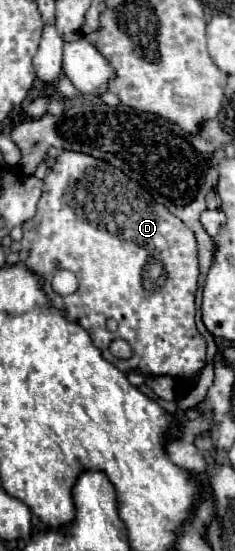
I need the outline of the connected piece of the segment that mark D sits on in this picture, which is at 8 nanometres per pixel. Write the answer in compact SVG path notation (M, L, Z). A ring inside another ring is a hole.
M62 152L48 176L44 178L44 192L38 202L38 212L32 220L22 224L22 250L20 262L44 278L44 292L50 298L54 308L60 308L66 320L80 324L92 336L92 342L100 348L102 356L114 364L124 374L140 372L144 376L170 376L176 380L176 388L186 390L200 376L200 370L206 366L206 340L196 328L196 290L198 290L198 250L194 232L176 218L168 208L154 206L150 194L126 178L120 170L114 170L92 156L80 152ZM94 188L102 188L100 198L96 200ZM110 190L112 200L106 200ZM56 270L70 270L76 274L80 286L70 296L58 296L50 282ZM106 320L116 320L118 328L110 332ZM114 338L122 338L132 346L134 356L130 360L114 360L108 352L108 344Z

